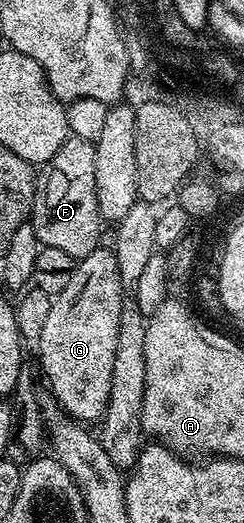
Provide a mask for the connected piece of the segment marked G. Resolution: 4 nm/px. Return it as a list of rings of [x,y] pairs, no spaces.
[[[110,248],[94,249],[88,257],[82,258],[73,271],[65,291],[54,294],[49,316],[37,342],[39,365],[43,368],[41,377],[47,380],[50,396],[62,407],[64,413],[80,423],[98,422],[107,410],[109,391],[113,379],[113,355],[117,355],[117,331],[123,310],[123,284],[117,271],[117,259]]]

